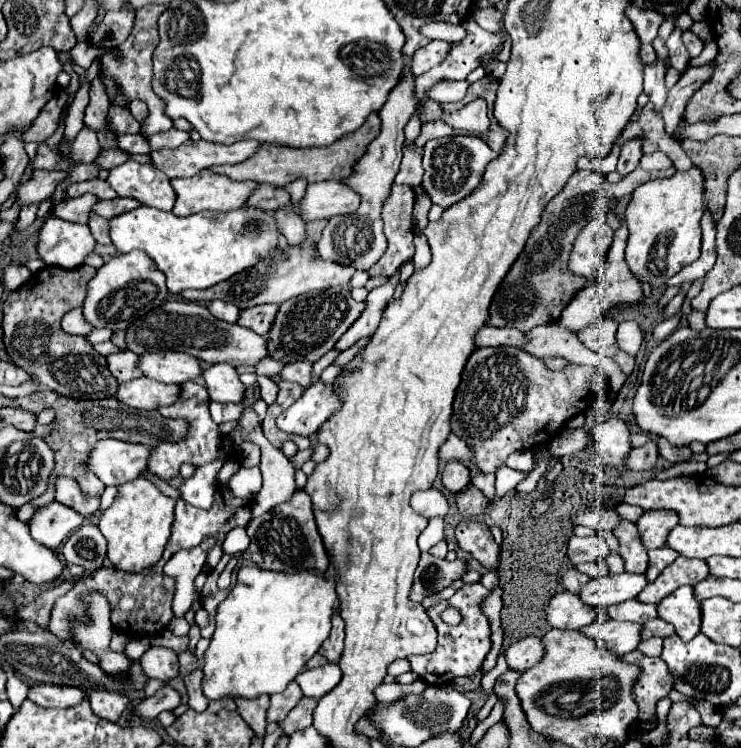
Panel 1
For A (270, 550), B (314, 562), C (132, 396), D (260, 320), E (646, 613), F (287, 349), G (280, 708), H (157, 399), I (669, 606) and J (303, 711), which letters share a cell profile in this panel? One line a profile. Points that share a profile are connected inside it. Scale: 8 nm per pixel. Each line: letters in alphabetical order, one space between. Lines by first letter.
A B
C H
D
E
F
G
I
J

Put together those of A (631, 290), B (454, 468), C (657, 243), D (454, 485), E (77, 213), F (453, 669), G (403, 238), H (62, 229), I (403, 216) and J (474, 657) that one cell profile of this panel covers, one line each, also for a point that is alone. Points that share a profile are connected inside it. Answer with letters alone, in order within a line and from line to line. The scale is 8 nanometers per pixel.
A
B D
C
E
F J
G I
H

